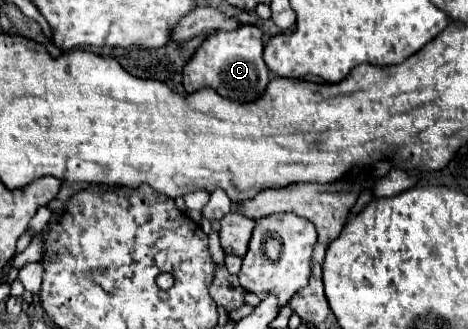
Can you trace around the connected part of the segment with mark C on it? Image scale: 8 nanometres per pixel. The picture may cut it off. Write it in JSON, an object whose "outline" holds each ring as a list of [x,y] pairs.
{"outline":[[[240,25],[234,31],[214,31],[184,65],[182,85],[186,93],[194,93],[202,87],[212,87],[222,97],[234,101],[254,101],[270,81],[270,71],[262,59],[262,49],[262,31],[256,25]]]}

